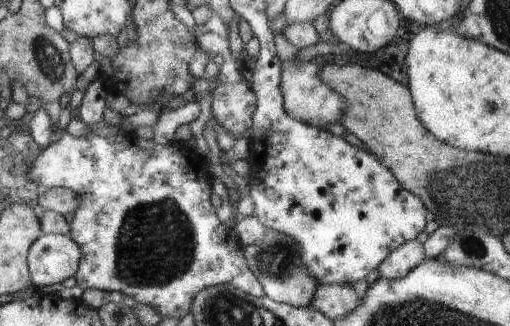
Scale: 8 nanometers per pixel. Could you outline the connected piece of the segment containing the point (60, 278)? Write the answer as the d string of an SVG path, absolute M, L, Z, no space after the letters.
M42 234L29 248L27 265L33 287L60 284L76 274L80 245L70 234Z

